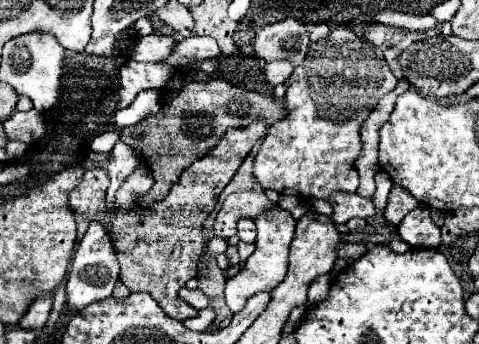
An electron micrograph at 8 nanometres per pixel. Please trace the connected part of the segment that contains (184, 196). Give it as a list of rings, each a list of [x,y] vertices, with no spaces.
[[[251,123],[249,127],[243,129],[229,129],[229,133],[225,133],[219,139],[215,149],[211,149],[191,167],[187,167],[181,173],[179,181],[171,187],[167,197],[151,207],[139,207],[139,209],[113,207],[113,211],[107,213],[105,199],[107,199],[109,175],[105,169],[85,171],[85,177],[79,183],[79,187],[75,187],[69,193],[69,207],[73,209],[73,213],[79,213],[89,221],[99,221],[105,227],[111,245],[115,249],[117,261],[121,265],[121,281],[123,285],[127,285],[129,291],[147,291],[155,301],[159,301],[163,311],[167,311],[171,317],[179,321],[195,317],[199,311],[179,297],[179,289],[183,289],[185,283],[195,277],[195,267],[205,247],[203,221],[213,211],[217,195],[231,181],[245,155],[251,151],[255,141],[261,139],[265,133],[267,125],[263,123]]]

